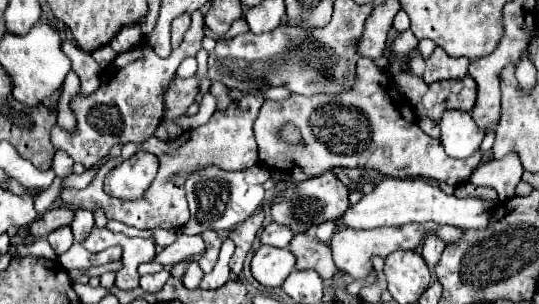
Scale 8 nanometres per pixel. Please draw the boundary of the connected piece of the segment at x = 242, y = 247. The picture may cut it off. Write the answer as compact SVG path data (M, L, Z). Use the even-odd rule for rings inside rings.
M259 210L255 216L249 216L243 224L235 226L235 228L229 232L229 238L235 242L235 254L231 256L229 266L231 266L231 270L233 270L235 274L241 272L243 262L245 262L245 256L247 256L247 252L251 250L251 244L253 244L257 232L259 232L263 220L265 220L265 212Z

